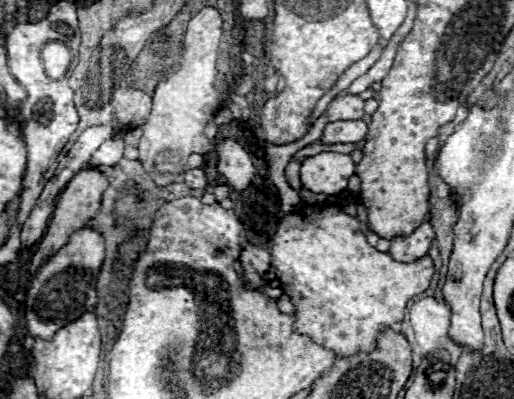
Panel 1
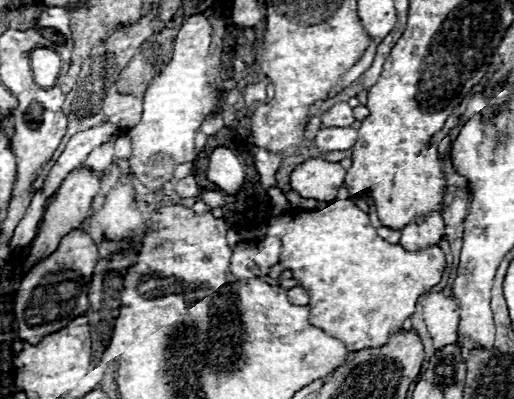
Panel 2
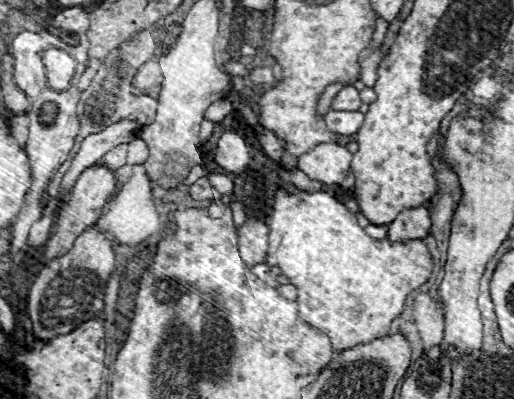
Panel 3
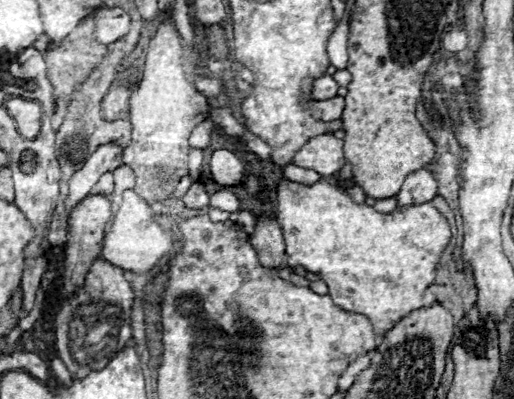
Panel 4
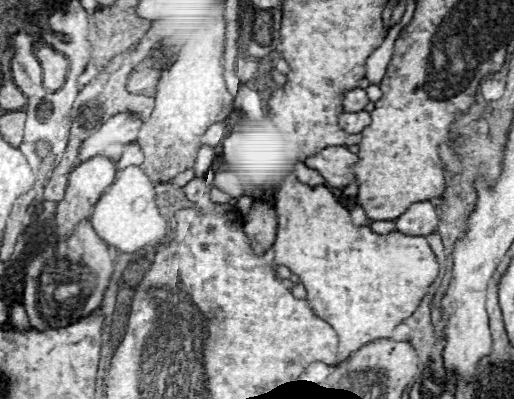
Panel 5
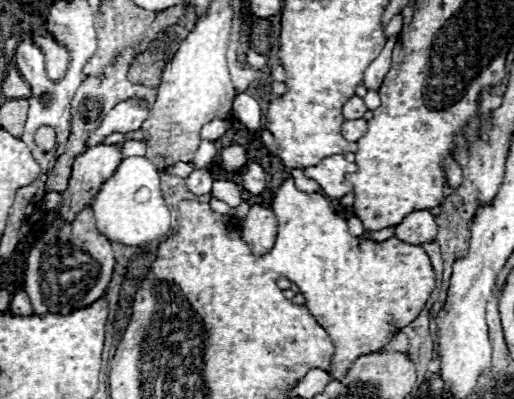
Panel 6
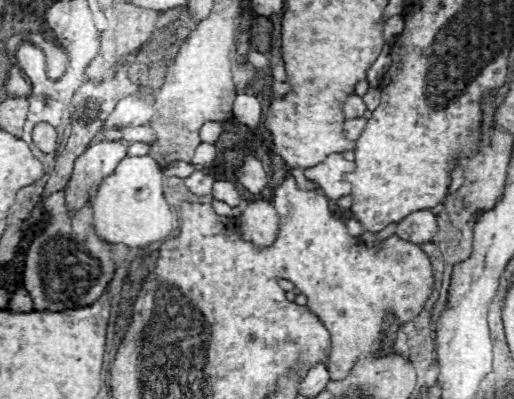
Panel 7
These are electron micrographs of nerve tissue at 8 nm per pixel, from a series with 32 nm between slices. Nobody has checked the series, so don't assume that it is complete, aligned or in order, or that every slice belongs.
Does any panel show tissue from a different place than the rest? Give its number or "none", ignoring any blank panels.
none

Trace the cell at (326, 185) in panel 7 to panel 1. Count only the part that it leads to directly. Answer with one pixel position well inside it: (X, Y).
(327, 173)

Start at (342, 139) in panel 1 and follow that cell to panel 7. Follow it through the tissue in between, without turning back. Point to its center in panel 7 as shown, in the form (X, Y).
(354, 128)

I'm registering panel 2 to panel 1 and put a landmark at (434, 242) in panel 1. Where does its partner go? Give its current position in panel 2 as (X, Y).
(444, 235)

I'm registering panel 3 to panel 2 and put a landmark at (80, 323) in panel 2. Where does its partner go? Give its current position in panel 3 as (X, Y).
(93, 325)

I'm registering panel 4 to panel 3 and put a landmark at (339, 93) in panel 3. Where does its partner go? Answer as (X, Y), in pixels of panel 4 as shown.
(314, 83)

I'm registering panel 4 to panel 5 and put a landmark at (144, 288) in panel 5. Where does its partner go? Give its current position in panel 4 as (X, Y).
(170, 305)

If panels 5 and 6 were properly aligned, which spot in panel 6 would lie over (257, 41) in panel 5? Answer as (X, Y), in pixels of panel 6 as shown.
(255, 50)

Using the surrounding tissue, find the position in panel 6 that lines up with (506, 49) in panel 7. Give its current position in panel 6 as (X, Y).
(506, 49)

